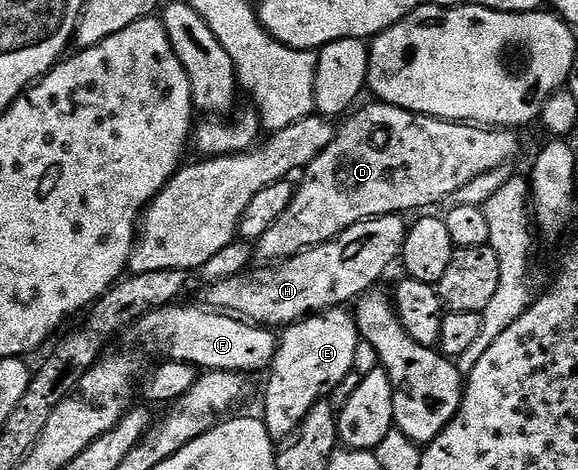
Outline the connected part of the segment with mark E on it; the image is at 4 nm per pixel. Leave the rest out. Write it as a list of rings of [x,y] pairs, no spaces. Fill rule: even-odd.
[[[348,309],[322,311],[315,315],[309,315],[306,319],[299,319],[298,322],[293,323],[290,327],[283,328],[282,334],[279,336],[276,345],[276,352],[272,358],[272,366],[266,375],[266,378],[268,378],[268,384],[264,387],[264,412],[262,412],[262,418],[266,425],[266,433],[270,433],[270,437],[273,441],[291,440],[292,436],[296,434],[297,429],[300,428],[302,421],[306,417],[306,413],[310,413],[310,409],[314,409],[316,403],[321,402],[321,400],[327,397],[328,394],[336,388],[338,381],[342,381],[342,377],[353,374],[352,366],[354,365],[354,349],[358,349],[360,342],[362,342],[360,338],[360,330],[356,328],[356,320],[353,312]]]

